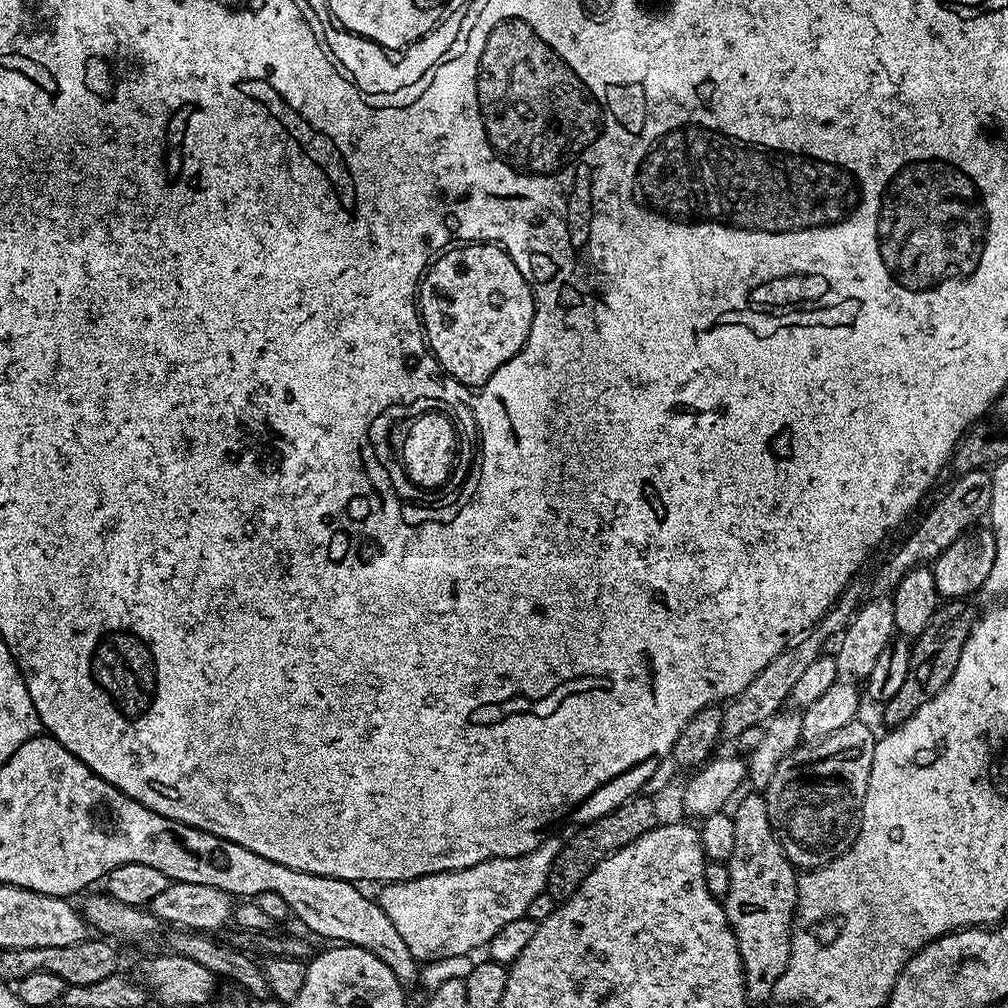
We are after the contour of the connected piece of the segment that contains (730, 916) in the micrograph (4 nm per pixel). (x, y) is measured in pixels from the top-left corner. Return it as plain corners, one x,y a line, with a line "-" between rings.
752,795
756,796
740,796
735,801
736,812
731,813
734,850
727,861
730,890
722,898
728,925
738,942
744,971
744,995
749,1001
769,999
778,978
786,970
798,879
797,869
785,858
776,841
763,795

